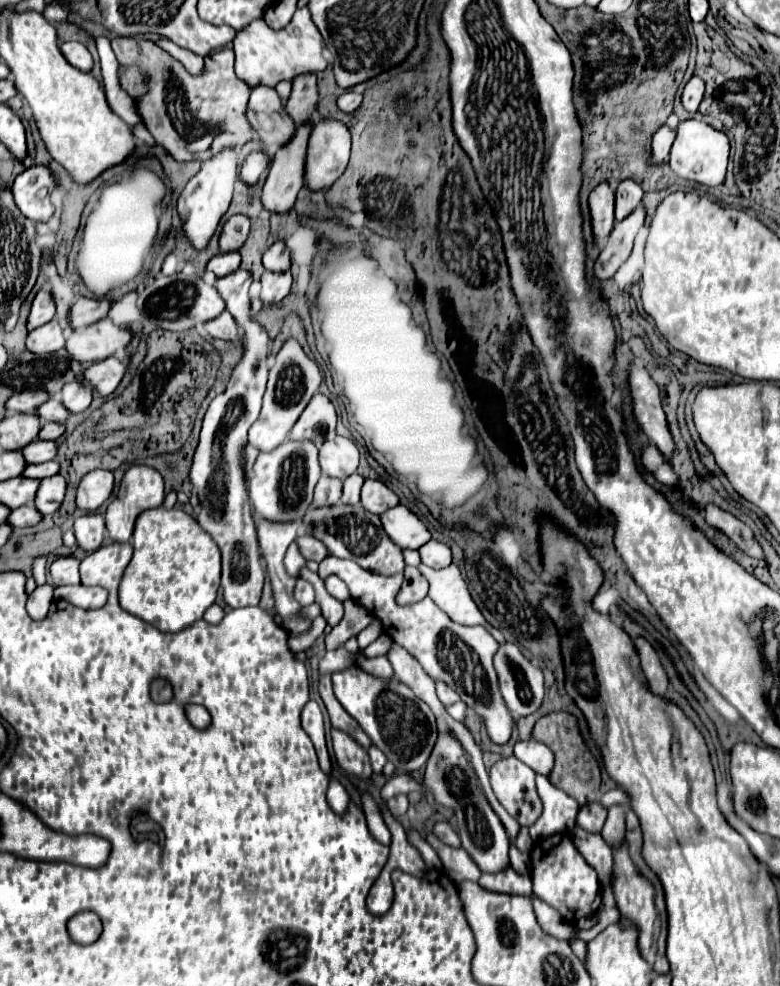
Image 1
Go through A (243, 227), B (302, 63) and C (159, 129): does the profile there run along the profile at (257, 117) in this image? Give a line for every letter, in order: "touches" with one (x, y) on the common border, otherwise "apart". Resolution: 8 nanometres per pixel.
A: apart
B: touches (263, 85)
C: touches (247, 116)

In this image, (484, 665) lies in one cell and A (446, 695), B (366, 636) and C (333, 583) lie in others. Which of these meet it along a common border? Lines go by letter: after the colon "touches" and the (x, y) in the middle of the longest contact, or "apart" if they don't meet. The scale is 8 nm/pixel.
A: touches (450, 688)
B: touches (380, 622)
C: touches (343, 583)

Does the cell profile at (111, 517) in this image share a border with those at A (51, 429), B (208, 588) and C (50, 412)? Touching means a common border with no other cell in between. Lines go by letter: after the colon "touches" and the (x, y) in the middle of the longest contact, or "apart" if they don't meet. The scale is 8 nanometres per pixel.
A: apart
B: touches (138, 516)
C: apart

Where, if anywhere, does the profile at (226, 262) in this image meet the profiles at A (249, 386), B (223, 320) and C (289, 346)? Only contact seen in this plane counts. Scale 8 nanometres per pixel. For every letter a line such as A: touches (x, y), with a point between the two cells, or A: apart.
A: touches (228, 273)
B: apart
C: apart

